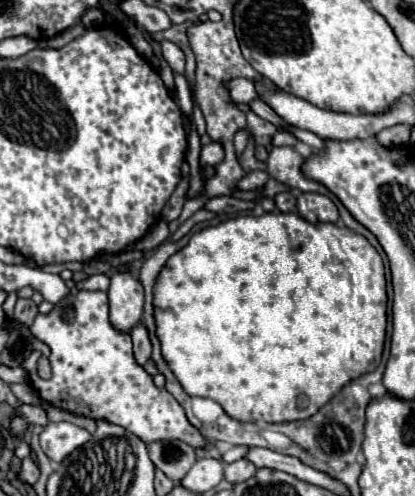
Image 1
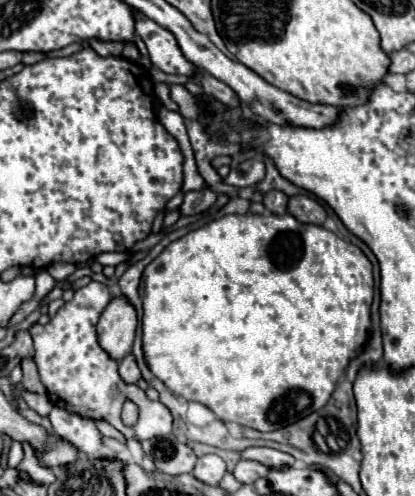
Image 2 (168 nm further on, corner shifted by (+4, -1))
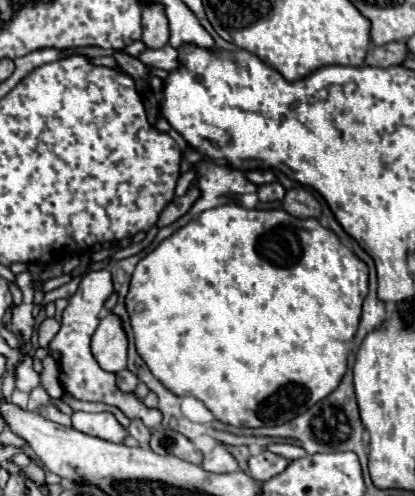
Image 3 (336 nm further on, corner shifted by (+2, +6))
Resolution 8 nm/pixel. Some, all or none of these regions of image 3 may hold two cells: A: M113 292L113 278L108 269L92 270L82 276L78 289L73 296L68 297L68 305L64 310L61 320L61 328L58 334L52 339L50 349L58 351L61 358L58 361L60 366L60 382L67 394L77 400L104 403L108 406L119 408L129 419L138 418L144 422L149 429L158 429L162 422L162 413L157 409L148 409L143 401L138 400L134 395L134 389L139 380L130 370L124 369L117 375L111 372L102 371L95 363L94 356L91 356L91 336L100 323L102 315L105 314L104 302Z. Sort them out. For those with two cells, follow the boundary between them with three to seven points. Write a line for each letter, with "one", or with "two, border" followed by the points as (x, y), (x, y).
A: two, border (115, 375), (114, 384), (124, 394), (133, 393)

